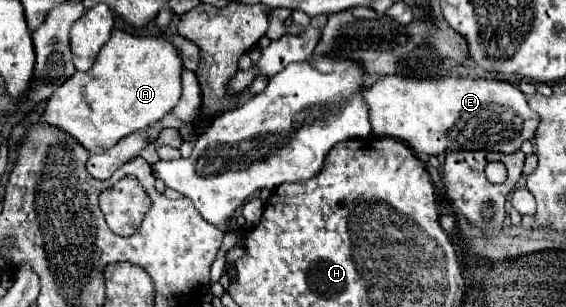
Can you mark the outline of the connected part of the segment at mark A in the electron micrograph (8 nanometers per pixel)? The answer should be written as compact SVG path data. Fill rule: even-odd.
M114 28L112 38L100 50L94 66L86 72L76 72L74 76L70 76L70 80L66 80L66 84L54 90L54 96L50 96L42 112L42 120L72 134L92 154L104 152L124 136L136 130L144 130L162 120L178 104L182 94L182 70L182 56L178 48L164 36L134 36L130 32Z

